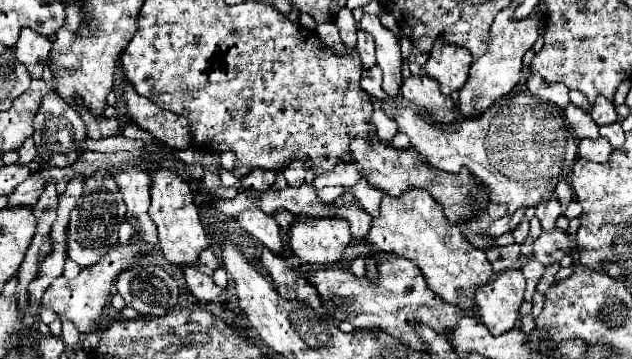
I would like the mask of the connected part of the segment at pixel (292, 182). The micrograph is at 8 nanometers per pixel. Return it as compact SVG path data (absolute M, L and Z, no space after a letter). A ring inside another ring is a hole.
M292 162L290 166L284 168L282 174L284 174L288 186L300 188L304 184L304 180L306 180L306 172L308 172L308 168L304 166L304 162Z

